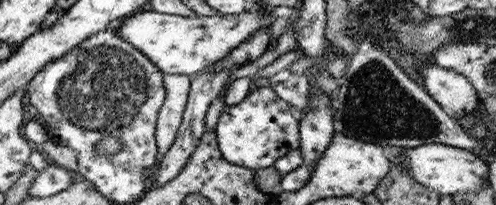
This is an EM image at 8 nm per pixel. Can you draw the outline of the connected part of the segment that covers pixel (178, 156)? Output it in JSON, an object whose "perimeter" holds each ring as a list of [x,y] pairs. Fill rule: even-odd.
{"perimeter":[[[212,64],[209,68],[205,68],[205,70],[201,70],[192,76],[191,90],[187,106],[185,107],[185,111],[183,111],[181,127],[179,127],[173,145],[160,160],[159,166],[156,167],[151,181],[151,188],[161,187],[161,185],[171,182],[179,175],[179,171],[183,169],[183,166],[187,163],[187,159],[191,157],[191,153],[193,153],[194,149],[198,146],[199,140],[202,138],[205,129],[205,116],[209,105],[211,105],[213,99],[223,91],[225,81],[227,81],[227,79],[231,77],[231,73],[237,69],[231,68],[231,70],[223,70],[223,72],[213,72],[213,67],[215,67],[215,64]]]}

